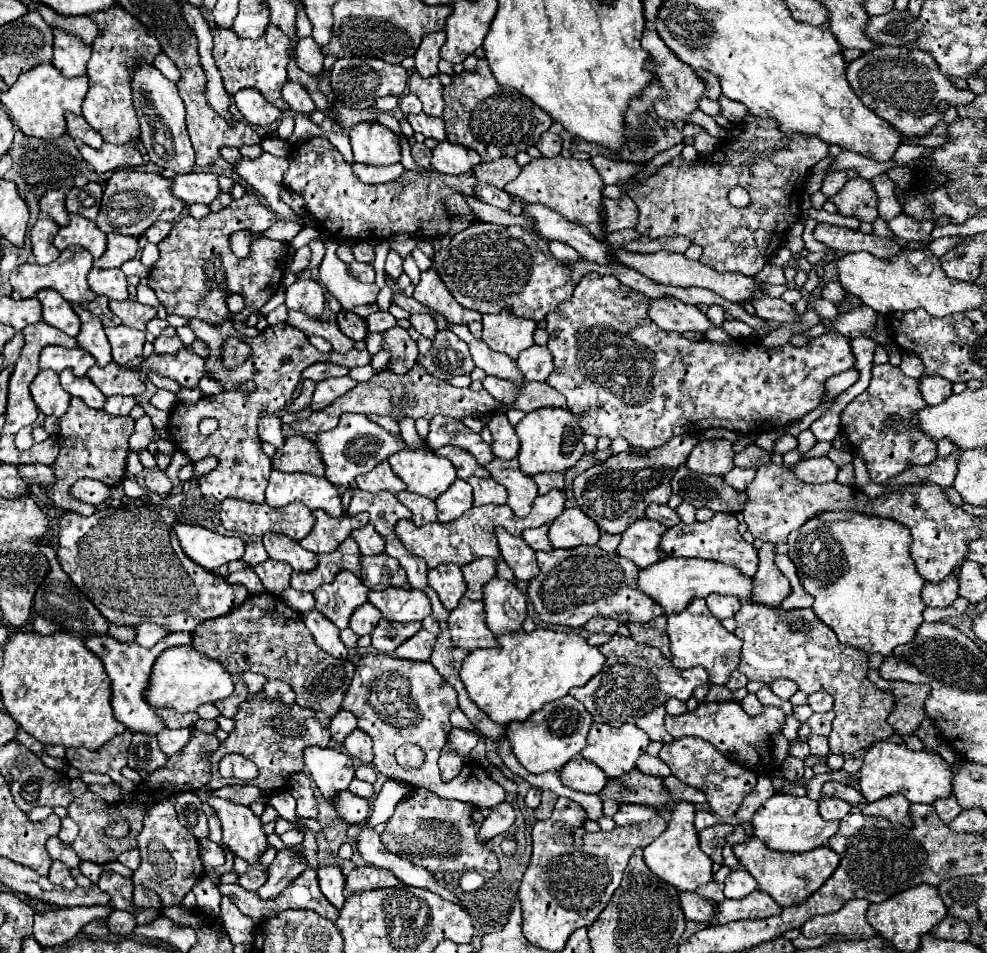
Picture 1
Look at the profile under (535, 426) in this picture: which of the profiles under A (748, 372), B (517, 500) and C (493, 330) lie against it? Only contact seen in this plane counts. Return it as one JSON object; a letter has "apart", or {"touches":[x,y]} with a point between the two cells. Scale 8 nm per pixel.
{"A":{"touches":[577,414]},"B":{"touches":[520,468]},"C":"apart"}

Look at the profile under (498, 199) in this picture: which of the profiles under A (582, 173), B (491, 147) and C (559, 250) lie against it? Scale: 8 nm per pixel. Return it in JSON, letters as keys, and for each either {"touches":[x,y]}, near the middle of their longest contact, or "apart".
{"A":{"touches":[508,192]},"B":"apart","C":"apart"}

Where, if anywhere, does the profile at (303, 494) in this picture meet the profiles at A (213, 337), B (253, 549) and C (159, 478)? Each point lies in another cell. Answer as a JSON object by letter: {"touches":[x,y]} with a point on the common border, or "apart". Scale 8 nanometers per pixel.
{"A":{"touches":[266,484]},"B":"apart","C":"apart"}

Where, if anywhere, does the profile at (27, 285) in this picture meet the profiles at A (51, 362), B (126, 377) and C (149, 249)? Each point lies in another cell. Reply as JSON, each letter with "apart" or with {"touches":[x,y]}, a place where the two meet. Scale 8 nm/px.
{"A":"apart","B":"apart","C":"apart"}

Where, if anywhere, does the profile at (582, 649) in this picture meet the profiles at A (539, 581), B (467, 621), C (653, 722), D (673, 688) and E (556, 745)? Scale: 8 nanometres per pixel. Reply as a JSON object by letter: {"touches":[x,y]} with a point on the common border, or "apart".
{"A":{"touches":[563,627]},"B":{"touches":[486,647]},"C":"apart","D":{"touches":[603,663]},"E":{"touches":[537,709]}}

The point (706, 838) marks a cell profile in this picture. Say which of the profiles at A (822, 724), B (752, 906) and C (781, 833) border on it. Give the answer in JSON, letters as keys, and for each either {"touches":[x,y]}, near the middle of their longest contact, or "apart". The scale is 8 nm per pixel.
{"A":"apart","B":"apart","C":"apart"}

